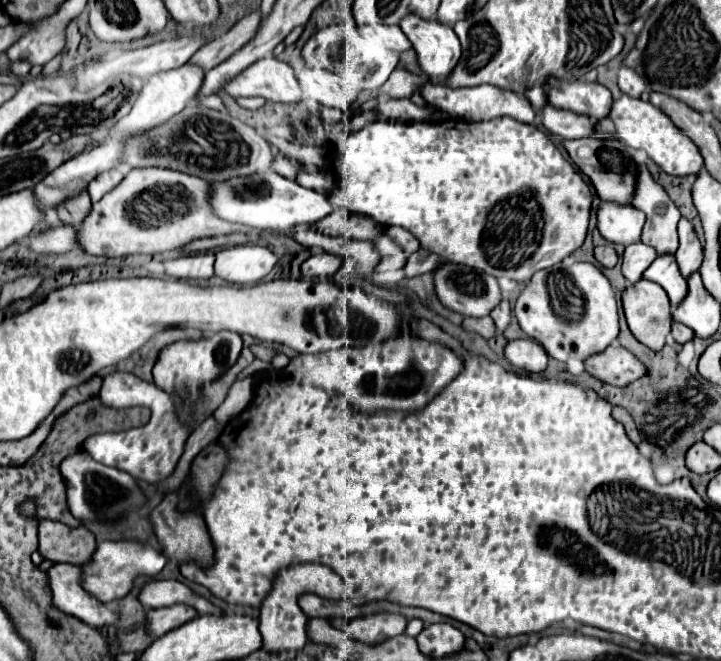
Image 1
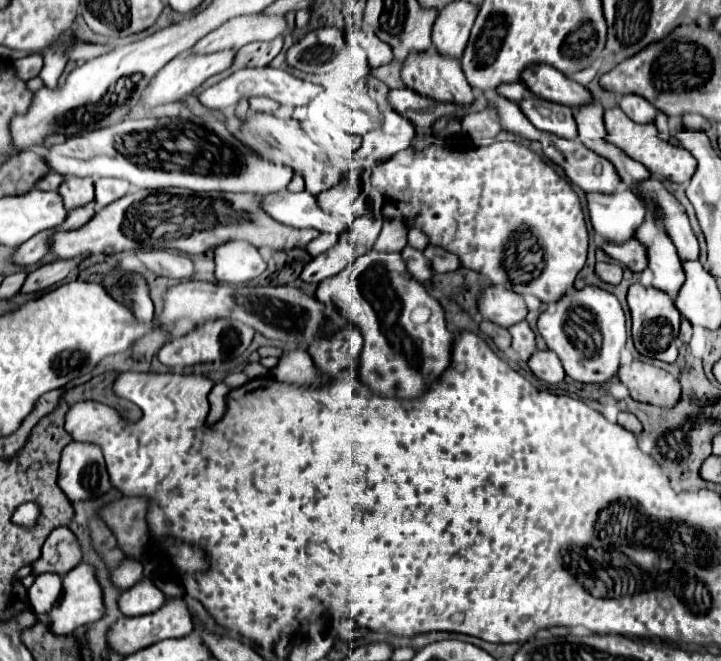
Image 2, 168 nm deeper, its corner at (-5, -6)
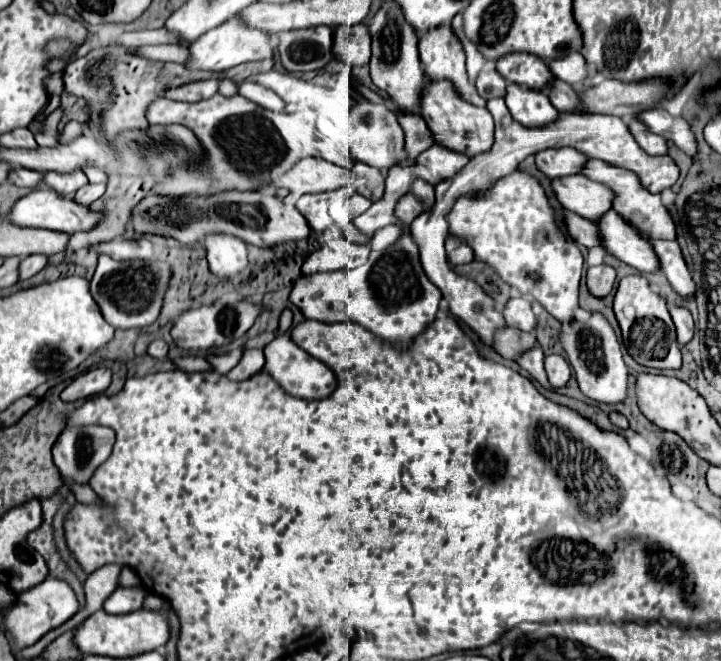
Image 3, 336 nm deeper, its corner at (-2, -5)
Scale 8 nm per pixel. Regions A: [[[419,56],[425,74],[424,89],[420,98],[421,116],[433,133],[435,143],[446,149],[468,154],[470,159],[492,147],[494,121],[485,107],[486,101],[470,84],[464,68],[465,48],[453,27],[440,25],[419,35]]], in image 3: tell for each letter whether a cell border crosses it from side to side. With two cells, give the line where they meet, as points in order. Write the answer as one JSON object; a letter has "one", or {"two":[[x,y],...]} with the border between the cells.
{"A":{"two":[[425,79],[436,80],[438,78],[446,78],[468,102],[484,107]]}}

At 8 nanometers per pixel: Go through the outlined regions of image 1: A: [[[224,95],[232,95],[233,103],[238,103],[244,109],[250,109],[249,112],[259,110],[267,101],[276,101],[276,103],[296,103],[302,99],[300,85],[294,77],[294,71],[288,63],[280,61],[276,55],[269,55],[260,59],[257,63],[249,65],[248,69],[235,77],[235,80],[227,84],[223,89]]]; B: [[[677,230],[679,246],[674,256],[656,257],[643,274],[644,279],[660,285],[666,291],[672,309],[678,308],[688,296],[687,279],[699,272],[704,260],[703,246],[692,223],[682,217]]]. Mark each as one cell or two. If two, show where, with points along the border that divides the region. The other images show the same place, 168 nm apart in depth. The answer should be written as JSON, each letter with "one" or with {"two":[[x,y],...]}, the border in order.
{"A":{"two":[[233,100],[238,96],[260,96],[266,101]]},"B":{"two":[[673,256],[679,272],[686,280]]}}

